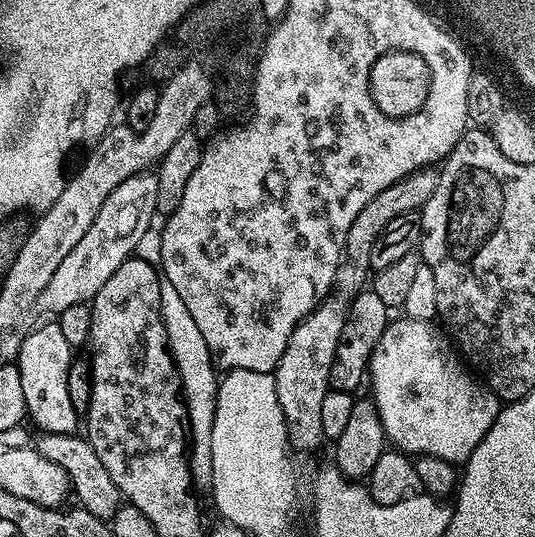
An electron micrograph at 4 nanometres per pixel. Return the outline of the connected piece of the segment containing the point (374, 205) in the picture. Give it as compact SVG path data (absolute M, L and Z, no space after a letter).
M434 167L416 170L412 175L392 183L392 187L384 187L384 191L380 191L380 195L370 200L364 206L364 211L360 211L356 219L352 219L352 227L348 227L348 239L342 248L342 258L336 267L334 276L334 289L339 294L352 299L367 288L372 277L370 260L372 259L372 246L376 244L376 239L380 239L384 227L388 227L392 219L405 213L421 210L422 206L428 203L428 199L432 199L432 191L436 191L438 186L438 174L439 170Z

